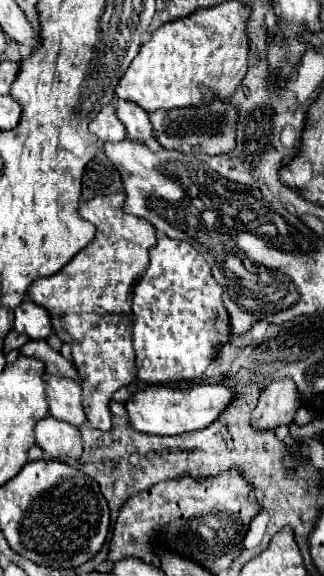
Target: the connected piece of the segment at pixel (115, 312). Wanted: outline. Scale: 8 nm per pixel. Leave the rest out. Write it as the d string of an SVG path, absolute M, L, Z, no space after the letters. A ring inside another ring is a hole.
M109 194L109 196L97 196L79 208L79 216L95 224L97 232L95 238L67 264L59 270L59 274L51 278L37 280L35 294L31 286L31 298L43 308L49 308L53 334L57 334L65 344L73 350L73 364L81 378L81 396L83 396L83 408L87 414L87 422L93 428L109 430L111 428L111 412L109 402L115 390L121 386L127 386L135 378L135 354L133 354L133 338L131 338L131 302L129 294L133 292L133 286L145 272L149 264L149 248L155 246L157 234L155 228L145 220L123 212L125 194Z

